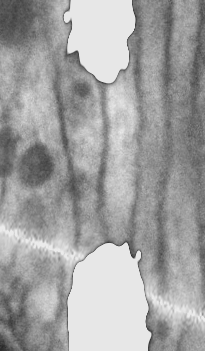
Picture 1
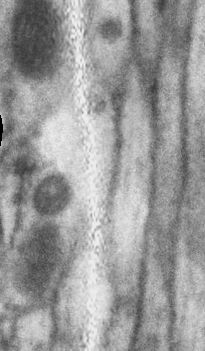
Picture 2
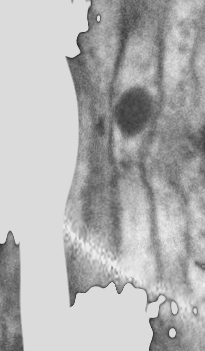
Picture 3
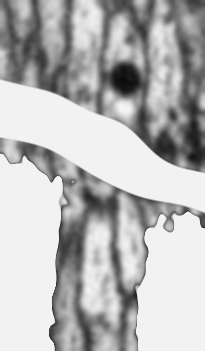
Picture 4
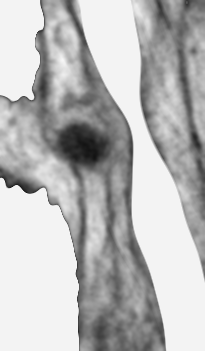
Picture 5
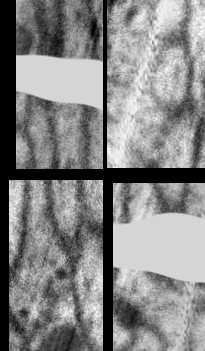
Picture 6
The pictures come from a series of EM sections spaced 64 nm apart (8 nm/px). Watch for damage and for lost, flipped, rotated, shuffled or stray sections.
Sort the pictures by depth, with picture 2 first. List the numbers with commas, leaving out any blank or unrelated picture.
2, 1, 4, 3, 6, 5

